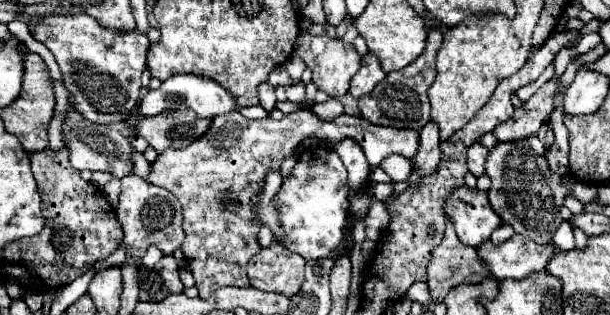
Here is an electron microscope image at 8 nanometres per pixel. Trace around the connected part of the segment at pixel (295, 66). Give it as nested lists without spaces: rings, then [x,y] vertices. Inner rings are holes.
[[[291,56],[291,58],[285,62],[285,70],[289,72],[289,76],[291,76],[293,82],[299,82],[299,80],[301,80],[301,74],[303,74],[305,68],[307,68],[307,66],[305,66],[305,62],[303,62],[299,56]]]

